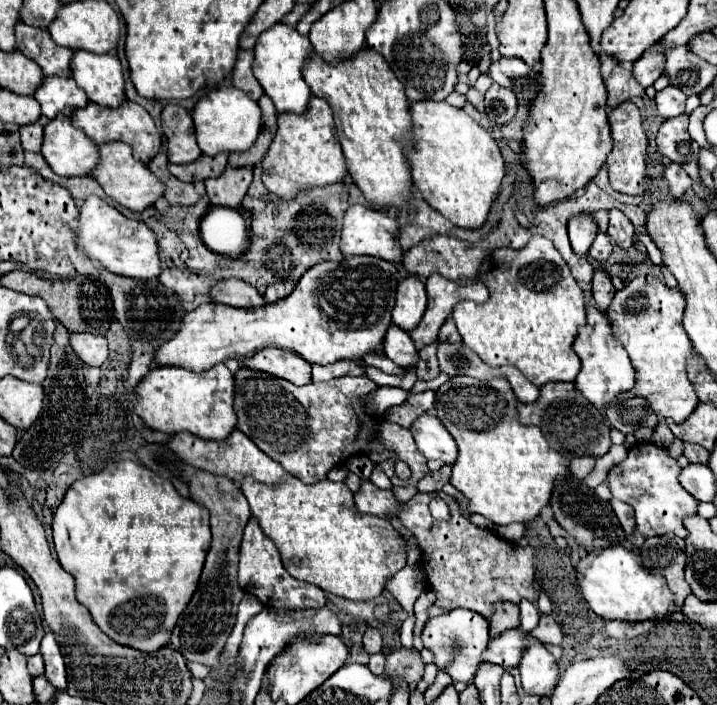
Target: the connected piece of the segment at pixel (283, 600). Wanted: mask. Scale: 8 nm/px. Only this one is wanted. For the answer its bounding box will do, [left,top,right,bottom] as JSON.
[239,516,327,610]

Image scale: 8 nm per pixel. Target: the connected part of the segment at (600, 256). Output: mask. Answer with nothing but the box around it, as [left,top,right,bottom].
[587,232,613,262]

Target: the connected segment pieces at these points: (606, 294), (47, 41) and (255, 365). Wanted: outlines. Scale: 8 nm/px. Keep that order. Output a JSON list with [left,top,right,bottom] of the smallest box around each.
[[591,268,615,310],[15,22,73,76],[243,348,311,386]]

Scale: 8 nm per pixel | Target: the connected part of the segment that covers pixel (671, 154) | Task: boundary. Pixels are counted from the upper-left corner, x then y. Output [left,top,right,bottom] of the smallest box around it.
[657,114,699,182]

